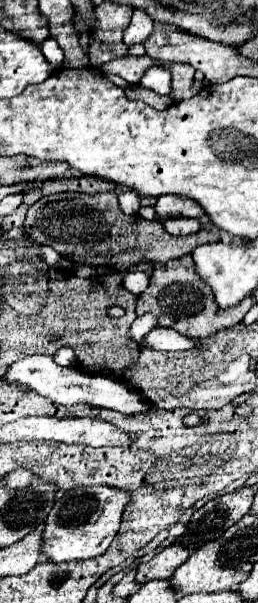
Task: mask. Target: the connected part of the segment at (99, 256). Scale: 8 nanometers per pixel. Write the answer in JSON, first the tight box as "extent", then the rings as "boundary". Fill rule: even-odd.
{"extent":[22,192,216,272],"boundary":[[[60,192],[40,198],[26,212],[22,230],[38,244],[52,246],[62,258],[74,264],[106,266],[108,270],[126,272],[130,266],[148,262],[152,266],[182,258],[196,250],[196,246],[214,242],[216,238],[208,230],[200,230],[192,236],[172,236],[158,220],[144,220],[138,214],[126,216],[118,208],[116,192],[80,194]]]}

